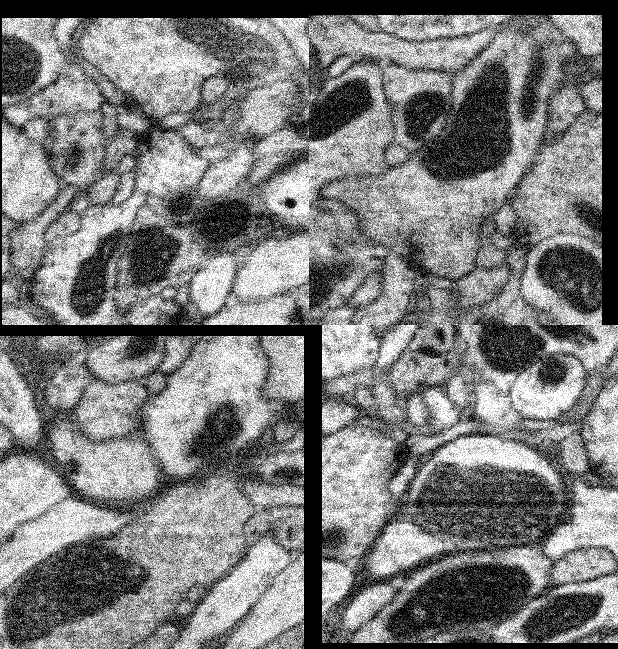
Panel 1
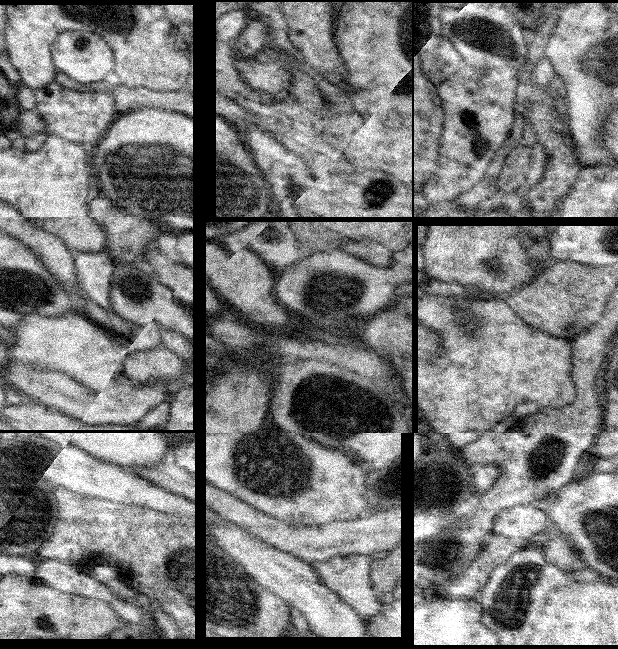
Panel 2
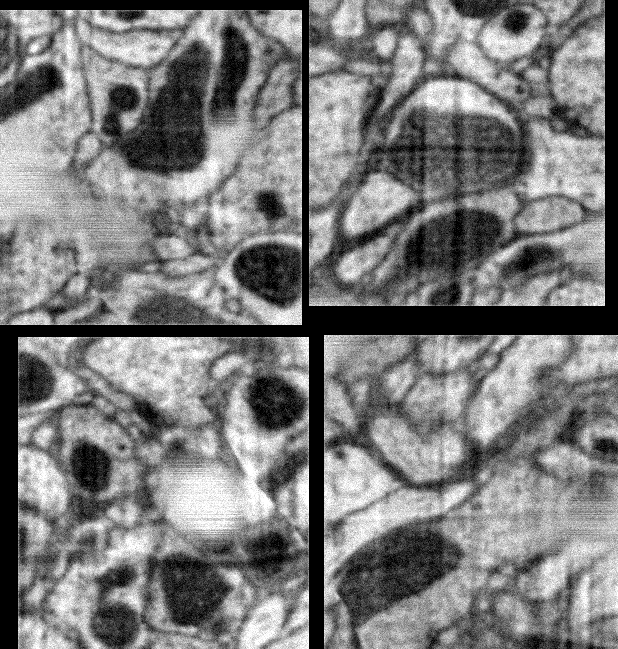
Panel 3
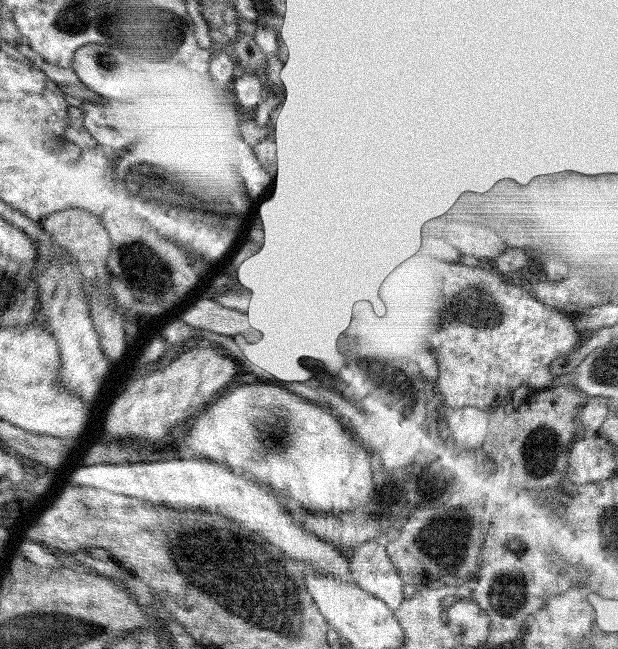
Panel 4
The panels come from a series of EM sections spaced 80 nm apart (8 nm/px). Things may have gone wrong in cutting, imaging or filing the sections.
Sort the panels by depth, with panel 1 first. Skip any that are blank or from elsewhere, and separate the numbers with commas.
1, 3, 4, 2

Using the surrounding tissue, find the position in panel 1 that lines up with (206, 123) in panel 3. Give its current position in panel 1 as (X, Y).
(509, 122)

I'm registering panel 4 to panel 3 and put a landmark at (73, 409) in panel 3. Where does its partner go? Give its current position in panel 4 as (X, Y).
(558, 395)

